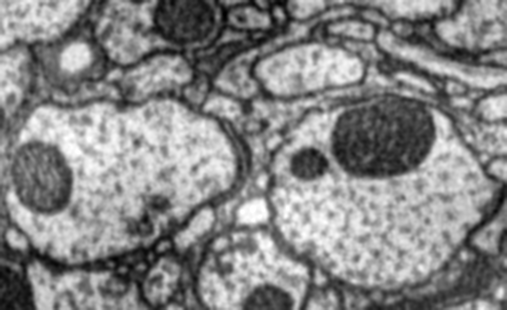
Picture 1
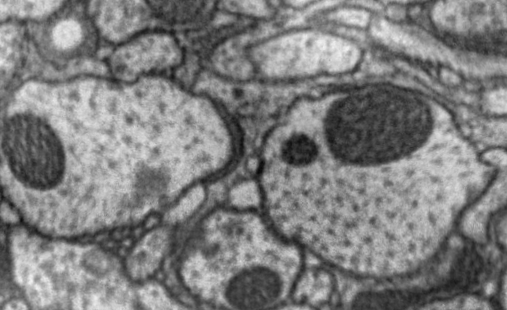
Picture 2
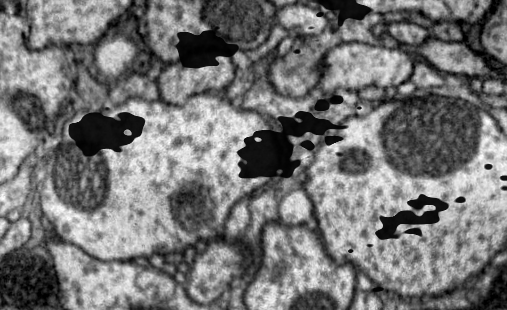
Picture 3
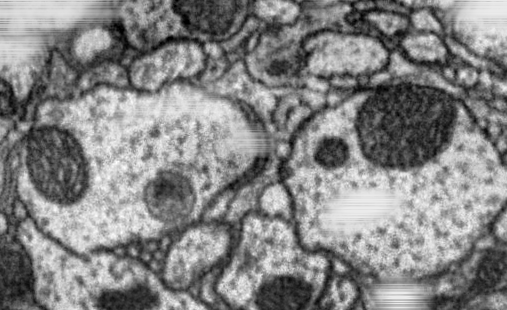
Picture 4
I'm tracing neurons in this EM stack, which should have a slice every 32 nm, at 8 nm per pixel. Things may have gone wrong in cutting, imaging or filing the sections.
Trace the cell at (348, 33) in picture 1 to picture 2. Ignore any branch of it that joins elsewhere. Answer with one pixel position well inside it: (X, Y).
(359, 18)

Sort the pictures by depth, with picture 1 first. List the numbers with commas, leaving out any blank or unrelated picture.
1, 2, 3, 4

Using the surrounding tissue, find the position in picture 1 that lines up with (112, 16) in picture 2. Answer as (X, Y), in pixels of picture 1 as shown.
(121, 38)

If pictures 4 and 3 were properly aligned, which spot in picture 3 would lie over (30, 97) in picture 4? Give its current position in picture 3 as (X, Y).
(60, 112)

